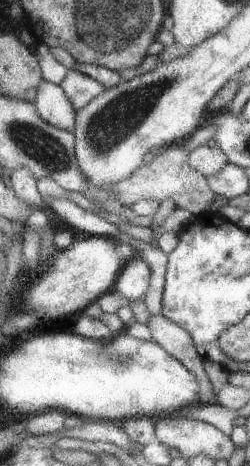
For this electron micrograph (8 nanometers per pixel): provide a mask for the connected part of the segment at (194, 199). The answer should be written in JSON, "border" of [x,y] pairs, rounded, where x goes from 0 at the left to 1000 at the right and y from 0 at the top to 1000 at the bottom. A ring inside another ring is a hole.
{"border":[[[716,309],[656,318],[644,330],[616,326],[616,339],[596,352],[572,352],[556,365],[540,365],[540,373],[460,399],[484,433],[524,440],[572,427],[620,427],[640,433],[660,425],[700,425],[712,444],[756,453],[772,466],[800,455],[828,455],[864,418],[836,403],[824,378],[756,356],[748,339],[760,328],[732,322]]]}

